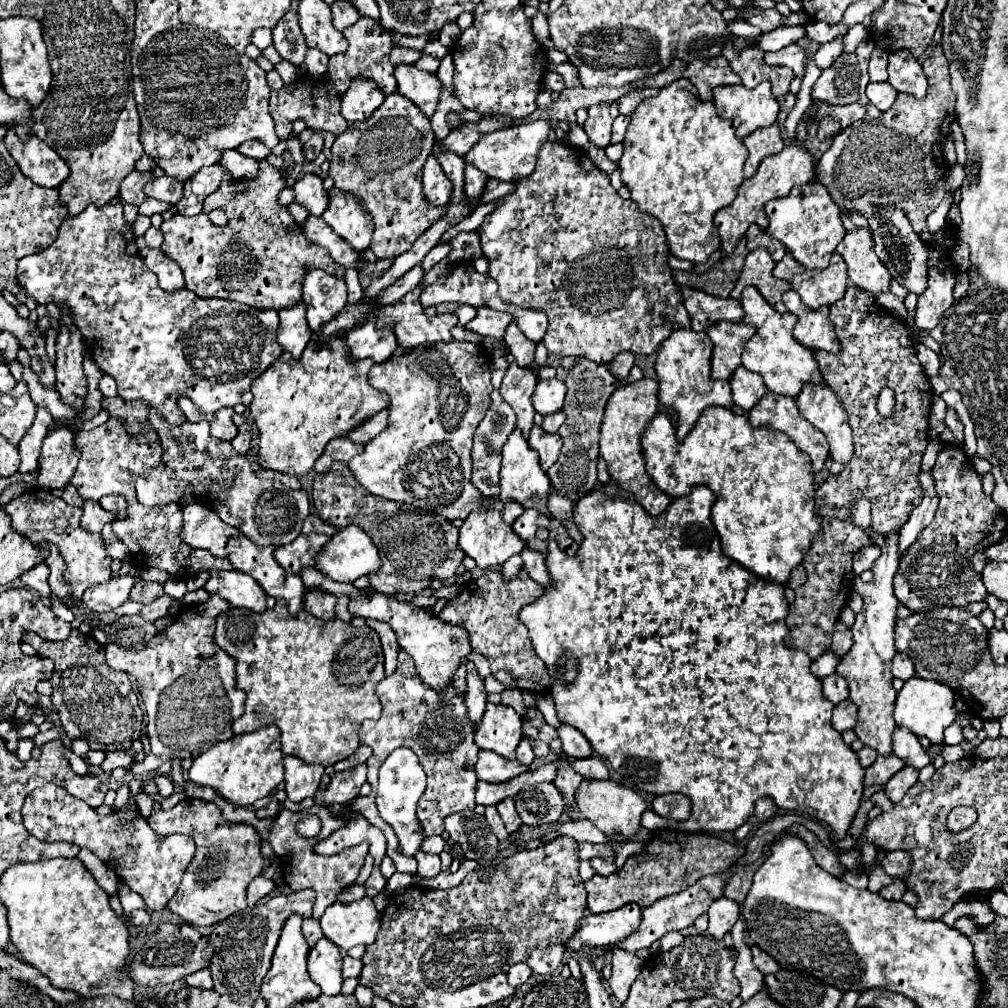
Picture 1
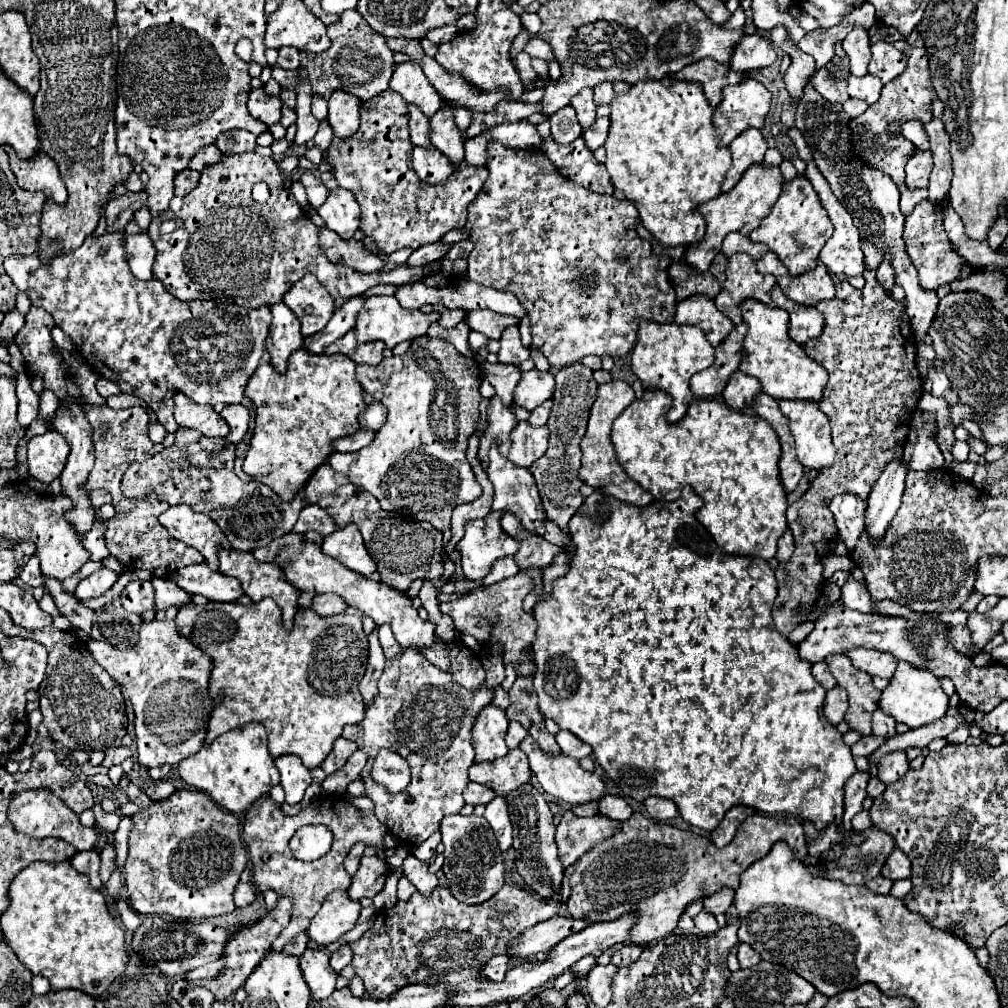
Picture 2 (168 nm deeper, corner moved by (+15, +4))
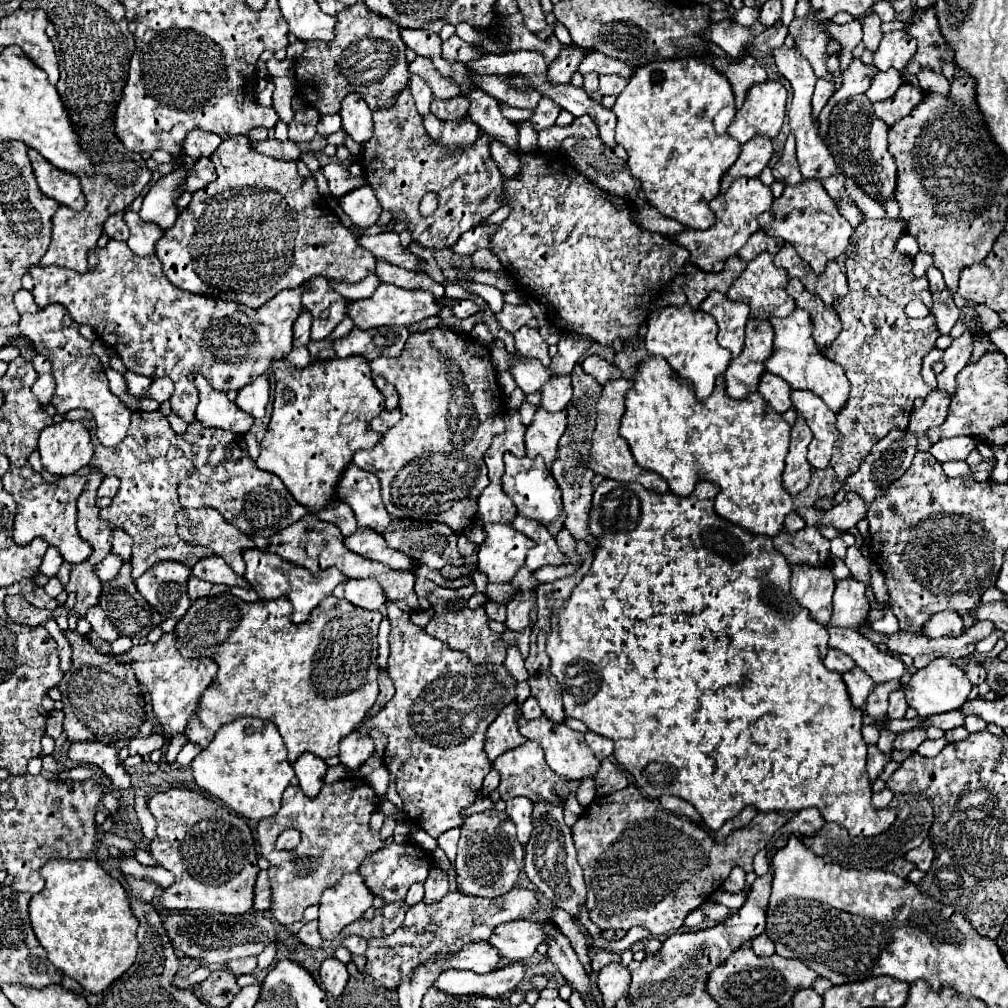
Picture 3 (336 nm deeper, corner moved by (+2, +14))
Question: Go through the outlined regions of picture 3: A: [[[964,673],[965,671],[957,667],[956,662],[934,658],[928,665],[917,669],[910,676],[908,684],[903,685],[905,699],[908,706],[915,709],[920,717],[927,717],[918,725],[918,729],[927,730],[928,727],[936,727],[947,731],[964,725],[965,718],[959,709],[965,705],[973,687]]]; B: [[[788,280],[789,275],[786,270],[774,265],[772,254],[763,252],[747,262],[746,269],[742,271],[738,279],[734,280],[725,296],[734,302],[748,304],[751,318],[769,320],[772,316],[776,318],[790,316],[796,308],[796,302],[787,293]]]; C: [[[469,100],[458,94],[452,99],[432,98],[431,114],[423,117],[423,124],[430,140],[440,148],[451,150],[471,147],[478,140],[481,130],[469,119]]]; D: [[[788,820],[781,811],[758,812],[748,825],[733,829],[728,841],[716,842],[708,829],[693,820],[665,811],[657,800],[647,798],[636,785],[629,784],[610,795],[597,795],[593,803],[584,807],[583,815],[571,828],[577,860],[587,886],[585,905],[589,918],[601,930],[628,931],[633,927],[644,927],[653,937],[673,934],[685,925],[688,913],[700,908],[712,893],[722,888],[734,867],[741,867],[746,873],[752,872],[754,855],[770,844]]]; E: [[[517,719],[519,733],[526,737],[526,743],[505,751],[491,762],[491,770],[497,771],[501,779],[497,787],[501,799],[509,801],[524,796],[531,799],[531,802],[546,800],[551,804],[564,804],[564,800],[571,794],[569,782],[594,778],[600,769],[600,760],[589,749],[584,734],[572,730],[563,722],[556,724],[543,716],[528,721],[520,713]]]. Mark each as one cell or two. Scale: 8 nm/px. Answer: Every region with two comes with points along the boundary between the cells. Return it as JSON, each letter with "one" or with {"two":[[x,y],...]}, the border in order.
{"A":{"two":[[958,710],[939,712],[927,718]]},"B":"one","C":{"two":[[431,114],[447,121],[458,121],[466,117],[468,118]]},"D":"one","E":{"two":[[526,740],[536,741],[541,746],[545,762],[568,782]]}}

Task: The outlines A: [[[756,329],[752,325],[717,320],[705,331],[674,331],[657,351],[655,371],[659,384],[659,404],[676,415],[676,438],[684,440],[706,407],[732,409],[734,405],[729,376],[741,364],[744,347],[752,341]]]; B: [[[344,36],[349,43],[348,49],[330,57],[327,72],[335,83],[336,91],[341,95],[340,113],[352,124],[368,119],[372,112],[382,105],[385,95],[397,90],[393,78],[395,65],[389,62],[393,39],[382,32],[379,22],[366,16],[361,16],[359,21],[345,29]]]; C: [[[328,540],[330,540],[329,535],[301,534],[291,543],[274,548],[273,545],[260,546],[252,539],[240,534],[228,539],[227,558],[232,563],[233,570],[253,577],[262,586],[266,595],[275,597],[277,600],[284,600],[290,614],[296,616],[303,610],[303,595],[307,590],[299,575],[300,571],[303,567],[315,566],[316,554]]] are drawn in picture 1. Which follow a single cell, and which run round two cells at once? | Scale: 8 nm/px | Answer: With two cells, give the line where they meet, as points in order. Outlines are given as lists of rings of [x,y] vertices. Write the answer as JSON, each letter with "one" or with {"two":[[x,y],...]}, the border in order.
{"A":{"two":[[705,331],[712,344],[710,357],[711,376],[728,380]]},"B":{"two":[[385,94],[371,78],[357,76],[349,83],[341,95]]},"C":{"two":[[275,548],[273,550],[275,560],[285,570],[299,573]]}}

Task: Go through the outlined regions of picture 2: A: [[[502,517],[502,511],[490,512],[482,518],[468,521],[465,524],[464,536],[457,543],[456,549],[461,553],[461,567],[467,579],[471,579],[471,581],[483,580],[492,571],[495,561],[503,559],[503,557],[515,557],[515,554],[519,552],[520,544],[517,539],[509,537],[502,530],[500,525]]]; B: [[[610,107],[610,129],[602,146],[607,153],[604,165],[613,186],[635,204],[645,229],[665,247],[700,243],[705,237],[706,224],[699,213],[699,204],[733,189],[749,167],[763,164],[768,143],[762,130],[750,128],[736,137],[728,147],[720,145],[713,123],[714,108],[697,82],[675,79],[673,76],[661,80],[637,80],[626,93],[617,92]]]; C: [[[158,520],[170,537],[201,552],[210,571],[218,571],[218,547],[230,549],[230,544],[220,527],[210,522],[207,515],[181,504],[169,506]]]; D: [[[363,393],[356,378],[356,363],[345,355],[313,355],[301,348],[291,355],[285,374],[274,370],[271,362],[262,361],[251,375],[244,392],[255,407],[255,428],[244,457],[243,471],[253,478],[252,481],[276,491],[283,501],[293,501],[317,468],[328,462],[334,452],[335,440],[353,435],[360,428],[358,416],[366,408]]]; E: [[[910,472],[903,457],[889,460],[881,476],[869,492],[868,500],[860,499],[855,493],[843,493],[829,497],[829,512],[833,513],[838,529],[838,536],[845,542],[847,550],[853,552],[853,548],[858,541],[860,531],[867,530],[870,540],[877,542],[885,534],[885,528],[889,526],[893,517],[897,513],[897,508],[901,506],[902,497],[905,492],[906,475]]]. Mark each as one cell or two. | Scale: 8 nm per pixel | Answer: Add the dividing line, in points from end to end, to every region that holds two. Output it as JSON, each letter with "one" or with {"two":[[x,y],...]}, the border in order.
{"A":"one","B":{"two":[[728,147],[731,163],[720,185],[722,191]]},"C":"one","D":"one","E":{"two":[[867,500],[863,521],[866,529]]}}

